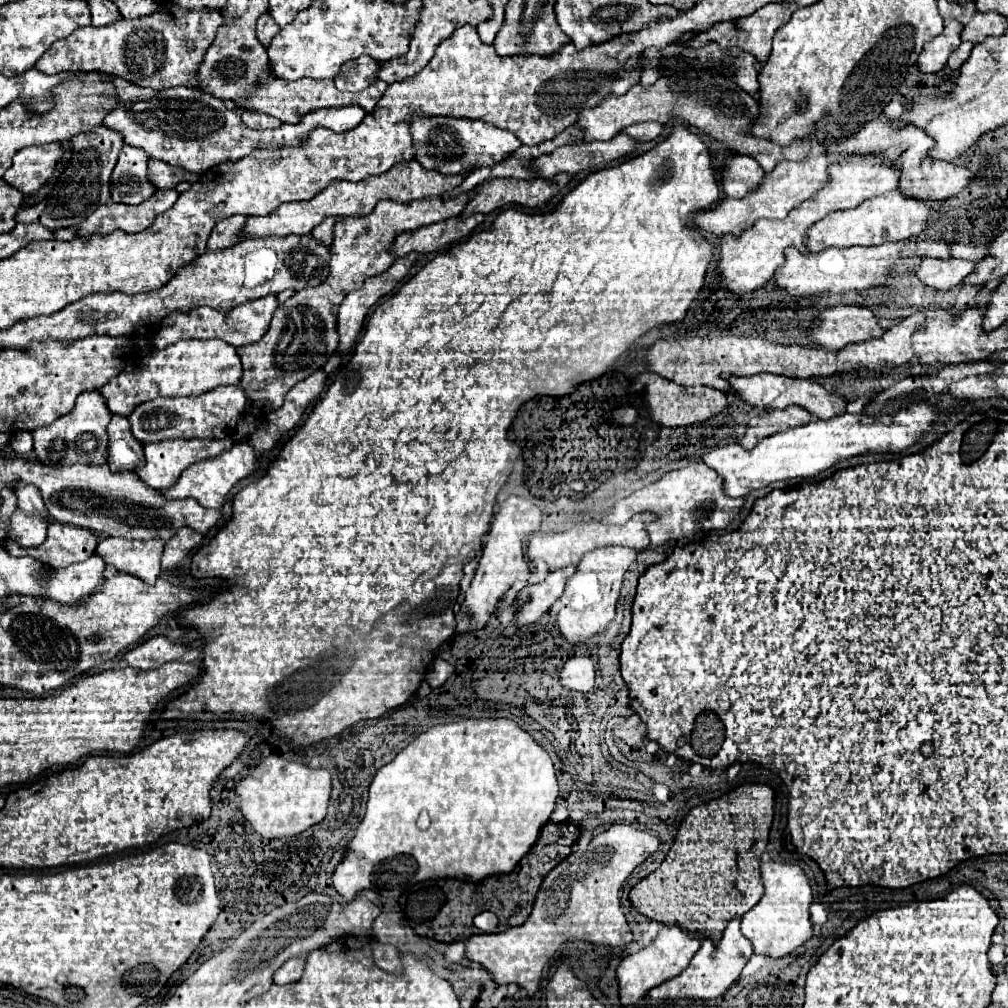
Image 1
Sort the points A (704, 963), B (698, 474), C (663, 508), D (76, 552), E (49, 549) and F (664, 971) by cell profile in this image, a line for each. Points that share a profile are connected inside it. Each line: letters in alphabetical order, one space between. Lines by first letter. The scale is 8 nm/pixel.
A
B C
D E
F

